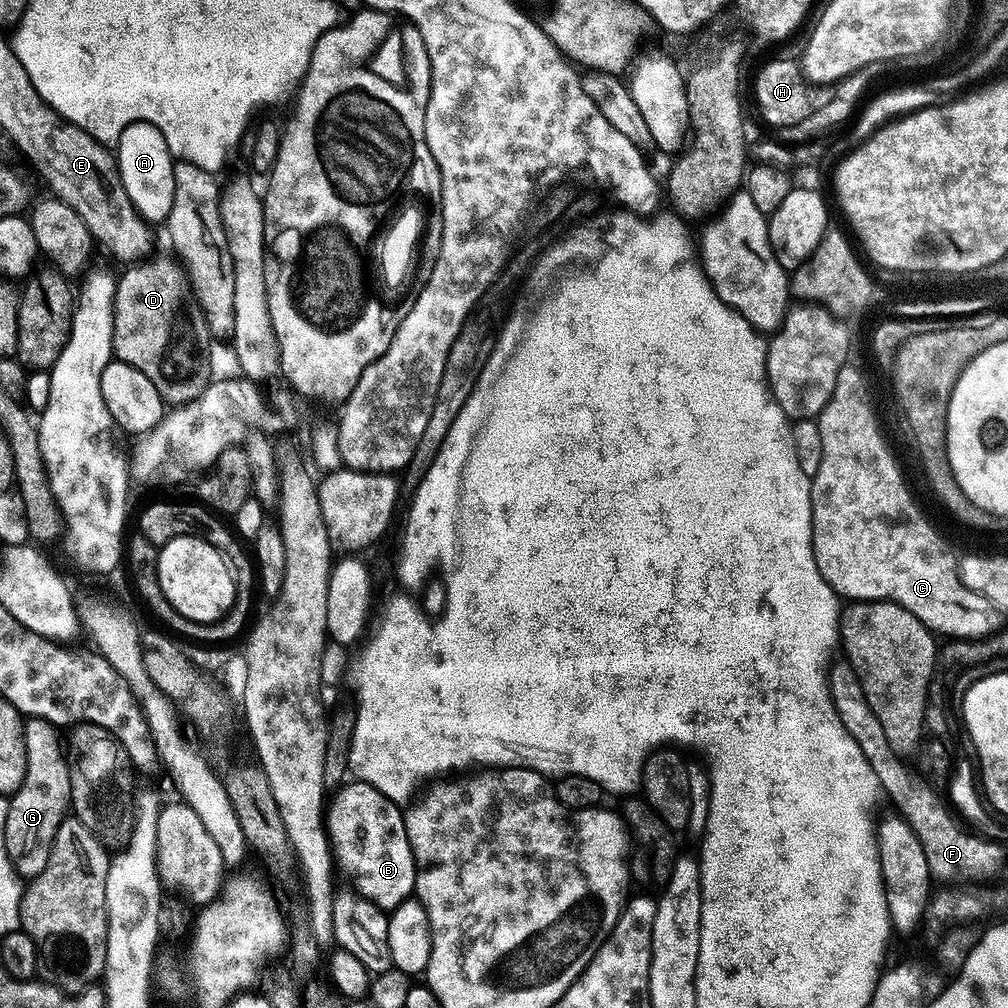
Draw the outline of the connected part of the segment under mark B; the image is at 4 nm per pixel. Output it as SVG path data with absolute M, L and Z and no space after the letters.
M353 779L326 808L326 827L335 867L352 879L351 887L380 909L397 908L416 890L416 863L406 838L401 805L386 798L373 784Z

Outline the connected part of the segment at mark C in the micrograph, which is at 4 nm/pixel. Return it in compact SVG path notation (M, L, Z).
M846 367L838 370L838 376L834 382L834 390L826 402L826 406L821 410L818 417L818 423L821 434L821 462L818 464L818 470L810 477L810 491L812 493L812 553L814 562L826 578L826 582L832 587L832 591L837 597L844 598L849 596L849 601L857 600L888 600L892 604L902 606L914 614L927 627L932 629L933 633L939 634L944 638L955 638L957 640L978 640L985 636L990 636L994 632L1000 631L1002 627L1002 613L999 608L993 606L985 596L979 596L977 592L971 592L962 582L960 570L958 567L958 556L955 556L950 549L944 545L942 537L936 533L936 528L920 513L917 499L914 496L906 496L904 488L900 485L900 477L896 475L896 468L892 467L888 454L881 444L879 436L876 434L876 428L873 427L872 418L868 415L867 404L864 400L864 388L861 388L860 377L856 372L849 371Z

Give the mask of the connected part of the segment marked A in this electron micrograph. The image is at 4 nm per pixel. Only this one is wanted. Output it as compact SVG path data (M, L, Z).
M139 120L136 124L127 124L120 132L120 143L114 155L117 164L120 165L122 186L126 186L126 194L132 199L141 216L149 222L167 221L174 202L176 164L163 134L144 120Z

